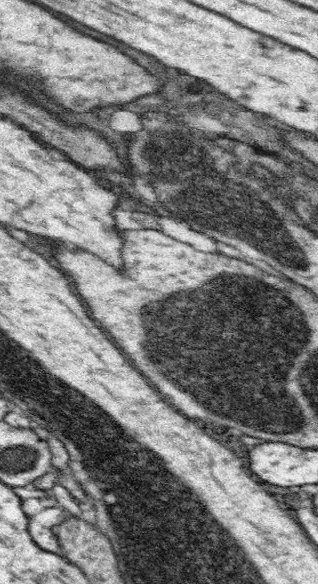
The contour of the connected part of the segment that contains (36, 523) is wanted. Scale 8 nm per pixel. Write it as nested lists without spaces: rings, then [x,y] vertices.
[[[47,507],[43,511],[29,517],[29,533],[33,537],[33,541],[51,553],[60,553],[60,543],[53,533],[53,527],[64,522],[68,515],[63,508]]]

